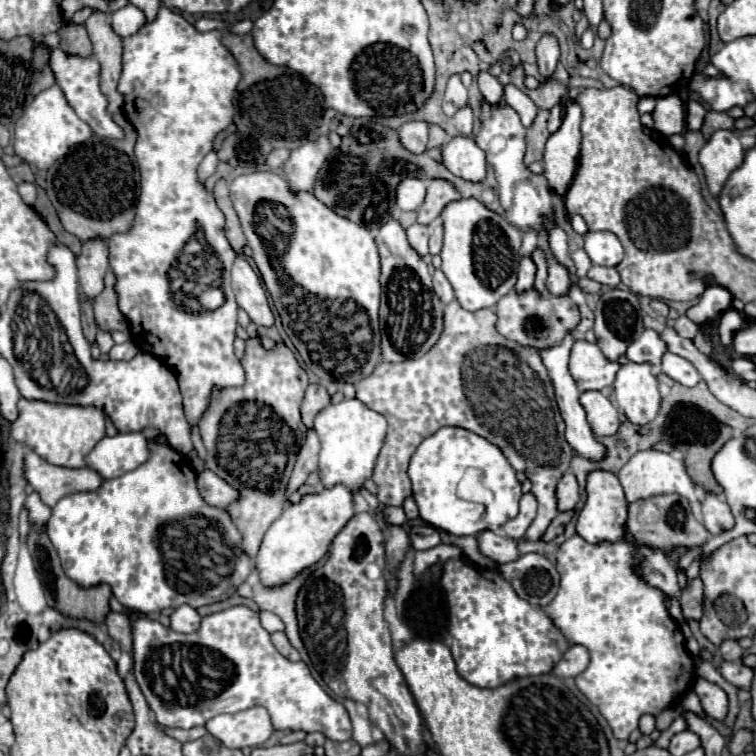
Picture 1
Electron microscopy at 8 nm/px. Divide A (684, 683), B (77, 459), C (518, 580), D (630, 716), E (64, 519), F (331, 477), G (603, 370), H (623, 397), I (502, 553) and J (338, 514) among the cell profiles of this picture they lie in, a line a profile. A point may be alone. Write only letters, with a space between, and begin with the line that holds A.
A D
B
C
E
F
G
H
I
J

